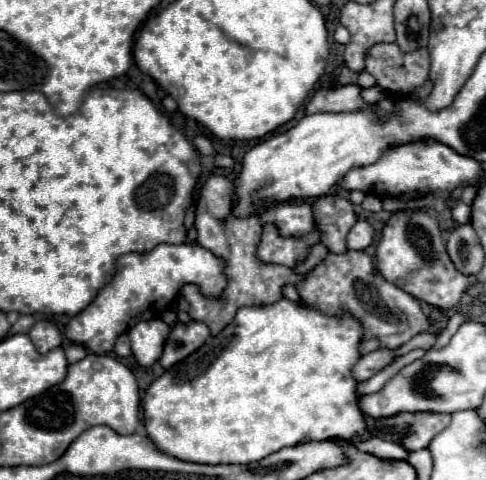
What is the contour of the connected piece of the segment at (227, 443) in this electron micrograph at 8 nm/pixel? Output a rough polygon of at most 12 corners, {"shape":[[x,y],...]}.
{"shape":[[239,308],[149,386],[147,436],[251,464],[367,428],[363,326]]}

